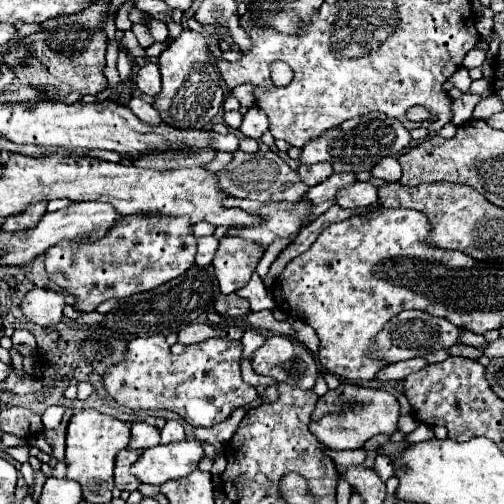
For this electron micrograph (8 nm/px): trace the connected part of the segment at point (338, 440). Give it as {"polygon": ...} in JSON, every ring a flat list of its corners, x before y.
{"polygon":[[340,384,318,400,312,412,310,432,330,450,356,450,376,434,394,434,398,430,398,418,400,404,390,392,356,384]]}

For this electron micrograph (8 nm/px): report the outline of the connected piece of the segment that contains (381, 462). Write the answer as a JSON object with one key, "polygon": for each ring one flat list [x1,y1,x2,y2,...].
{"polygon":[[384,454,376,456,374,470,376,470,376,474,380,476,380,480,382,480,382,482,386,482,390,476,394,476,394,464,392,464,392,462,388,460,388,456,384,456]]}

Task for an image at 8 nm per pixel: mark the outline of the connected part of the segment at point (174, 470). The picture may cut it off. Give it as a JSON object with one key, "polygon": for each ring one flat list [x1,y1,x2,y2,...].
{"polygon":[[186,438,172,444,158,444,144,450,140,460,132,466,132,474,146,484,164,484,174,478,188,476,204,458,204,442]]}

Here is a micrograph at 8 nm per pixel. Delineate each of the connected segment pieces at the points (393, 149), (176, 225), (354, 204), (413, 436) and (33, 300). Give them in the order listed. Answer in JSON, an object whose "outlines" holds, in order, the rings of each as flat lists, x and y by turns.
{"outlines":[[[372,112,364,116,350,118,336,128,330,128,320,138,312,140,302,148,300,162,316,164,316,162,330,162,336,172,370,172,382,158,386,156,400,156,408,150,412,142,410,130,406,130,400,120,392,120,386,114]],[[126,216,120,218,116,226,98,242,60,242,46,250,48,276,54,284,66,288,78,298,74,304,76,310,92,312,100,302,110,298,126,298,136,292,158,288,194,264,196,238,192,236,192,224,187,216,144,216,144,264,138,260,136,252,136,218,140,228,140,216]],[[354,182,352,186,342,188,336,194,336,204,342,208,358,208,358,206,372,206,378,202,378,188,370,182]],[[419,423,418,427,406,436,406,440,407,442,414,444,430,440,433,437,434,433,432,427,424,423]],[[46,288,30,290,22,300,24,316,44,328,58,324,64,318,64,308,66,308,64,294]]]}

